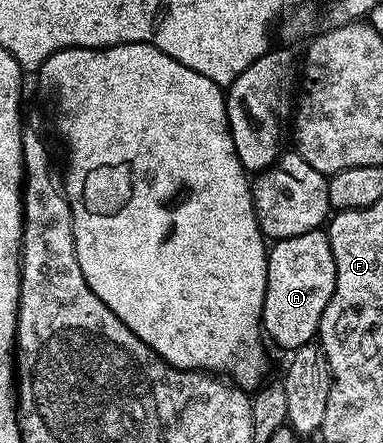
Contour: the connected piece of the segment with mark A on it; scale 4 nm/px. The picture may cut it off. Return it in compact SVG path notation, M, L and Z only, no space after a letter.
M319 229L300 233L296 237L277 240L269 248L266 268L268 269L268 277L266 278L264 309L262 310L262 330L268 336L271 344L274 342L276 346L283 347L286 353L293 353L317 336L320 317L334 292L336 261L332 257L329 234L325 230Z

